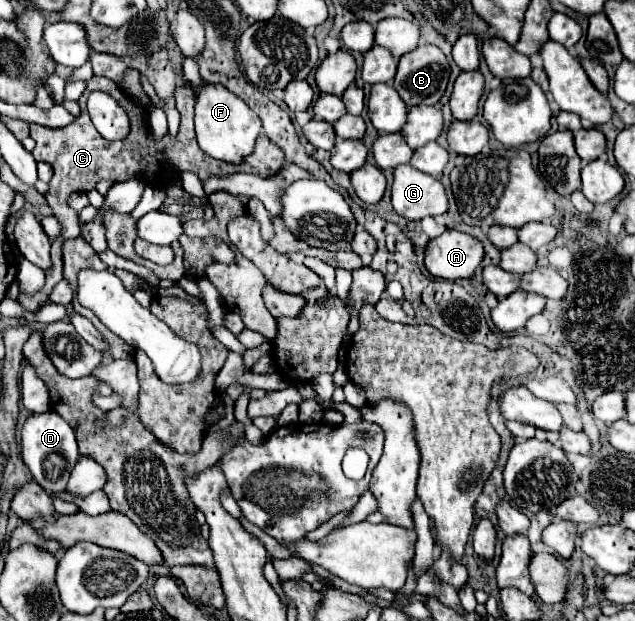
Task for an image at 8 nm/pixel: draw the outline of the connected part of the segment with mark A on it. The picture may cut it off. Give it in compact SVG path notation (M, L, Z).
M447 229L429 241L425 251L425 267L437 279L469 279L481 265L485 253L475 237Z

